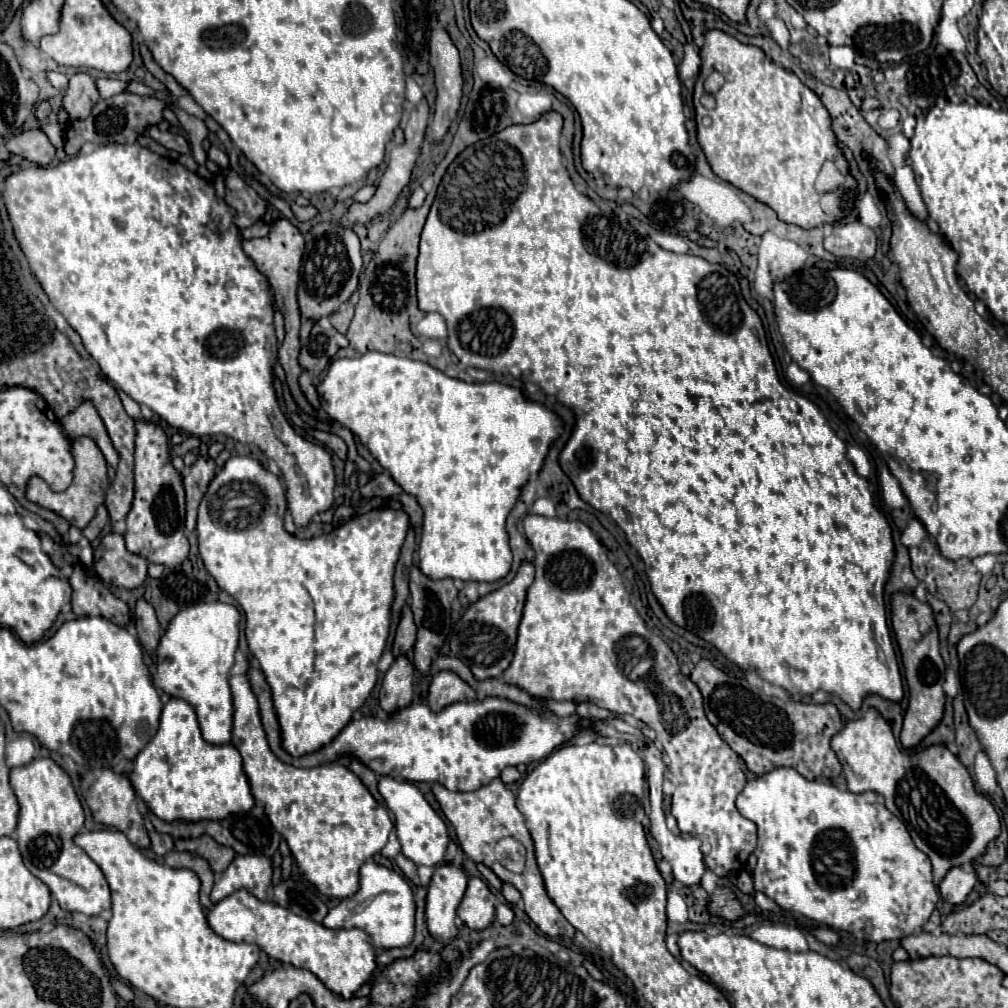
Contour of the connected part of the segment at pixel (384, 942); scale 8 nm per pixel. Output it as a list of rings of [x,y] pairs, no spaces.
[[[365,862],[359,878],[359,890],[351,896],[341,900],[339,906],[331,908],[323,920],[325,928],[359,928],[369,934],[369,940],[375,948],[391,950],[391,948],[405,948],[413,940],[415,932],[415,902],[411,886],[399,876],[395,870],[387,870],[381,864]]]

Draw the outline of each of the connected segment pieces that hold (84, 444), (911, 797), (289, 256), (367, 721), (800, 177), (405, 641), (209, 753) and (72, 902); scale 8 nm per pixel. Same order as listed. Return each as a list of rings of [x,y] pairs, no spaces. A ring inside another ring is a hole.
[[[79,436],[79,440],[73,442],[73,458],[75,458],[75,470],[73,470],[73,482],[65,492],[51,492],[47,484],[37,476],[33,476],[27,484],[27,498],[43,508],[49,508],[63,516],[69,524],[77,526],[83,530],[91,518],[95,516],[95,510],[103,504],[105,490],[109,488],[109,478],[107,478],[107,460],[103,452],[99,452],[99,446],[89,438],[89,436]]]
[[[867,708],[863,718],[847,720],[843,730],[831,738],[831,748],[837,754],[839,762],[843,764],[847,786],[851,792],[877,792],[885,798],[887,808],[905,824],[907,832],[911,834],[915,846],[925,852],[933,866],[935,884],[943,880],[945,872],[955,864],[975,862],[989,840],[997,838],[999,834],[999,818],[993,804],[975,788],[975,782],[967,768],[959,762],[955,754],[951,754],[945,746],[931,744],[923,750],[905,750],[897,746],[897,740],[891,732],[891,726],[875,708]]]
[[[277,218],[275,224],[271,226],[269,236],[265,238],[255,238],[255,240],[245,240],[243,242],[243,250],[245,254],[255,262],[257,270],[261,274],[267,276],[269,284],[275,290],[275,302],[279,312],[285,318],[285,340],[279,348],[279,362],[285,370],[287,376],[287,384],[291,388],[291,394],[301,396],[299,394],[299,384],[297,378],[301,374],[301,366],[297,362],[299,356],[299,324],[301,324],[301,314],[299,314],[299,306],[297,306],[297,282],[299,282],[299,268],[301,268],[301,258],[303,258],[303,248],[305,248],[305,236],[301,234],[301,230],[297,226],[293,226],[287,218]]]
[[[249,662],[247,678],[251,680],[251,688],[259,700],[261,722],[269,740],[269,748],[283,762],[291,762],[297,766],[321,766],[325,762],[335,762],[335,758],[343,754],[355,756],[361,764],[371,768],[375,774],[401,776],[411,782],[439,782],[447,790],[471,792],[501,774],[505,766],[529,764],[535,760],[547,758],[557,746],[567,742],[579,728],[575,726],[577,716],[559,718],[553,712],[547,716],[539,716],[531,712],[527,706],[501,700],[501,698],[485,698],[483,702],[455,702],[441,712],[433,712],[425,702],[411,702],[403,712],[395,712],[387,720],[365,716],[359,720],[351,720],[347,728],[331,742],[327,748],[311,754],[311,764],[303,760],[293,760],[281,748],[279,724],[271,702],[271,692],[265,682],[261,670],[257,670]]]
[[[709,30],[705,44],[701,46],[701,60],[725,78],[723,88],[715,94],[717,106],[713,110],[697,108],[695,122],[699,126],[697,140],[711,170],[725,182],[747,192],[755,200],[767,204],[777,212],[779,220],[801,226],[819,228],[831,222],[831,218],[819,206],[819,194],[813,188],[817,172],[827,158],[841,156],[843,150],[837,144],[837,136],[831,128],[831,116],[821,104],[819,96],[809,90],[791,70],[777,66],[757,46],[741,44],[733,36],[721,30]]]
[[[405,604],[401,610],[401,620],[397,626],[397,634],[393,640],[393,654],[407,654],[415,644],[415,622],[413,622],[413,614],[411,608]]]
[[[171,698],[163,706],[161,724],[157,734],[147,742],[147,746],[135,756],[133,770],[127,774],[135,794],[145,802],[145,806],[165,822],[191,822],[191,820],[223,820],[223,816],[235,812],[247,812],[255,802],[249,792],[249,782],[243,772],[241,754],[233,744],[215,746],[201,738],[195,710],[179,698]]]
[[[35,758],[25,766],[11,768],[11,788],[19,802],[17,844],[27,870],[43,880],[59,906],[67,912],[97,916],[111,906],[111,894],[101,868],[79,848],[73,838],[83,828],[83,806],[71,778],[51,758]]]

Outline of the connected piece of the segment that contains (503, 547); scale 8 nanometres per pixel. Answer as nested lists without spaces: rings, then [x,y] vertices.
[[[367,352],[359,358],[337,358],[331,362],[327,376],[323,378],[323,382],[317,386],[317,394],[321,398],[321,406],[327,412],[327,416],[335,422],[339,422],[341,426],[349,428],[363,446],[369,448],[369,452],[373,454],[373,458],[393,476],[393,480],[411,496],[417,498],[419,506],[423,508],[423,530],[421,530],[421,538],[419,538],[419,568],[425,576],[431,576],[433,580],[439,578],[457,578],[457,580],[475,580],[475,582],[495,582],[501,580],[509,574],[511,570],[511,550],[509,550],[509,536],[505,532],[505,518],[509,514],[509,510],[513,508],[513,504],[517,502],[519,496],[519,488],[527,482],[527,478],[535,472],[541,470],[543,466],[543,458],[547,456],[547,450],[551,446],[551,442],[559,436],[561,432],[561,424],[559,418],[547,410],[545,406],[527,400],[521,390],[513,388],[513,386],[505,386],[499,382],[483,382],[483,384],[471,384],[471,382],[463,382],[463,380],[455,380],[445,376],[443,372],[439,372],[437,368],[425,364],[425,362],[417,362],[411,358],[399,358],[393,354],[383,354],[383,352]]]

